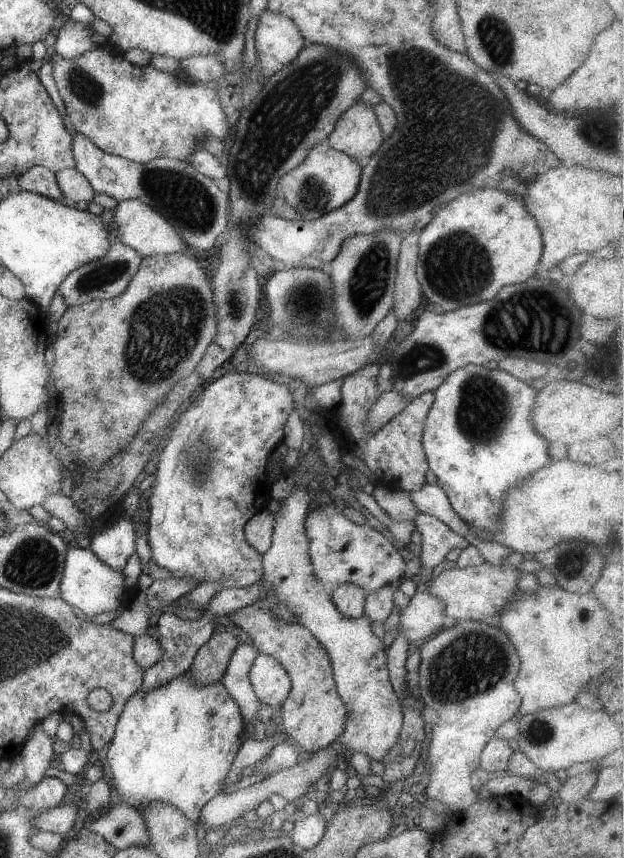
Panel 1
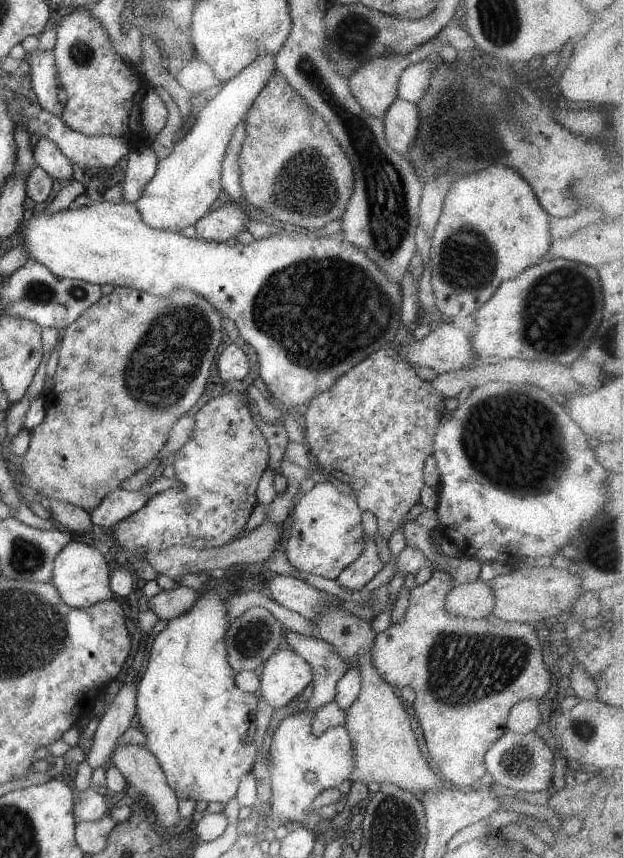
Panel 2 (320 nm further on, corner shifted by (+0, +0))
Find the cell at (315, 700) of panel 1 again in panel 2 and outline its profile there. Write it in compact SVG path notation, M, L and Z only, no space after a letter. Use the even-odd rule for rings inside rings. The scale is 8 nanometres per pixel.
M184 586L160 590L147 600L147 608L153 611L159 619L168 621L188 611L197 597L200 595L196 590Z

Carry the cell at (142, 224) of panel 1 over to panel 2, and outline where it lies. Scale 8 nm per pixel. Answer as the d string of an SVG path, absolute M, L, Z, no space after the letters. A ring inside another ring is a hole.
M274 55L258 56L225 81L216 94L208 97L190 129L176 139L168 156L156 162L154 175L143 186L141 196L133 202L147 226L172 231L183 230L209 210L222 189L220 174L223 153L234 128L244 118L253 99L274 71Z

